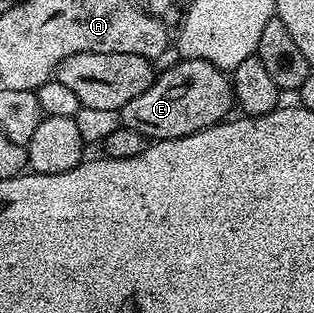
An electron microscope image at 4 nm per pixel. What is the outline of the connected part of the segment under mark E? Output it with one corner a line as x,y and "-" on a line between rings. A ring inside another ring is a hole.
182,59
177,62
163,75
161,72
154,78
152,85
148,85
140,97
132,97
132,101
122,107
121,126
144,133
150,141
175,139
188,137
223,122
235,110
234,84
227,72
203,59

